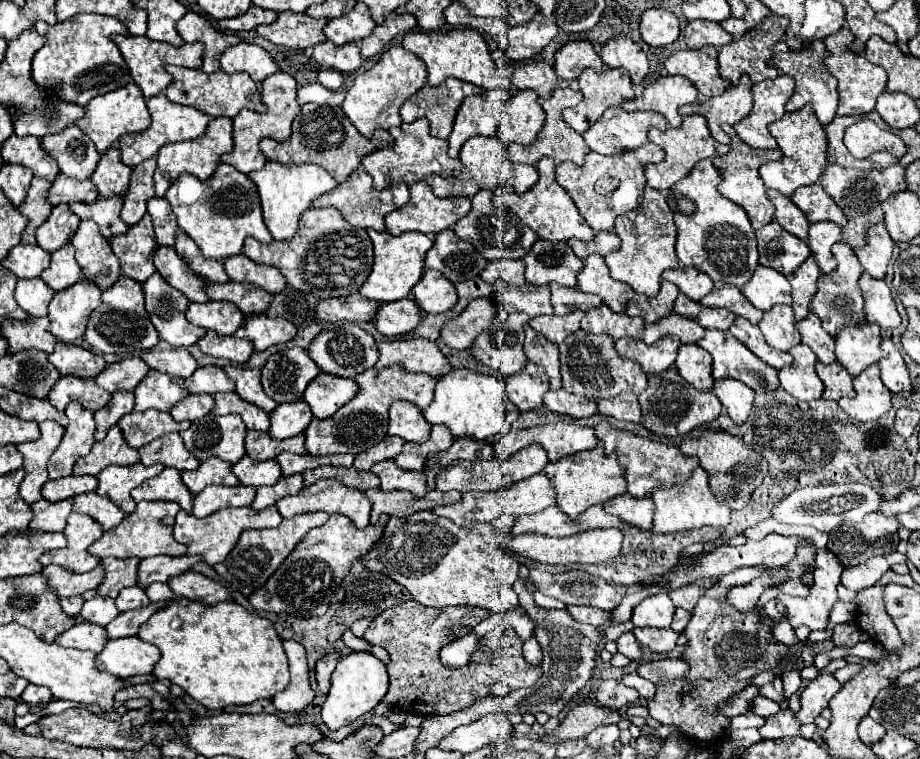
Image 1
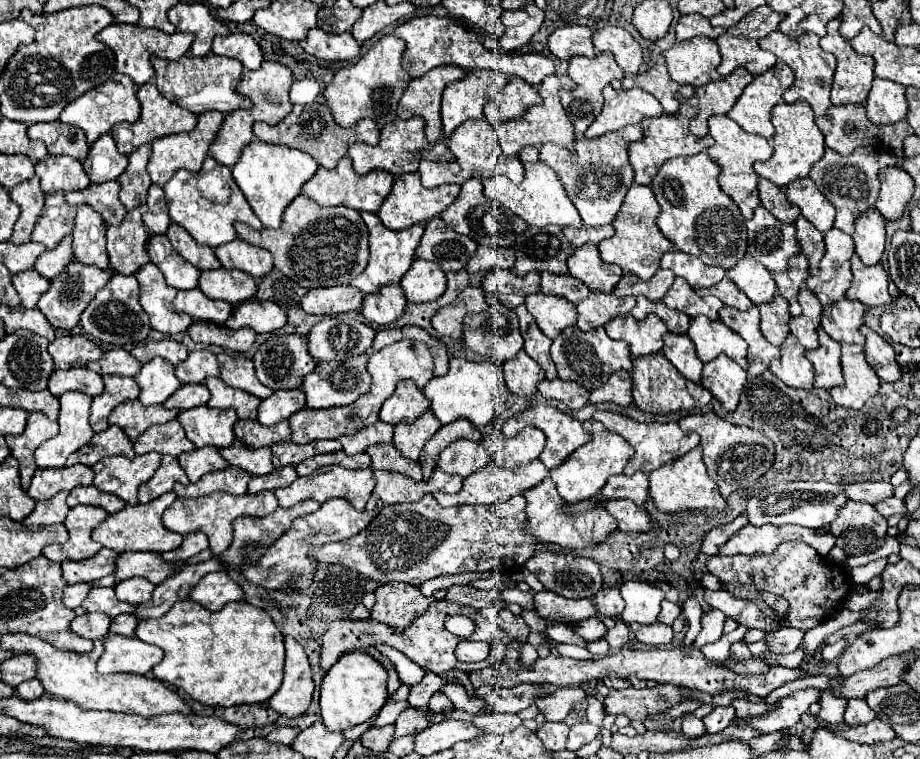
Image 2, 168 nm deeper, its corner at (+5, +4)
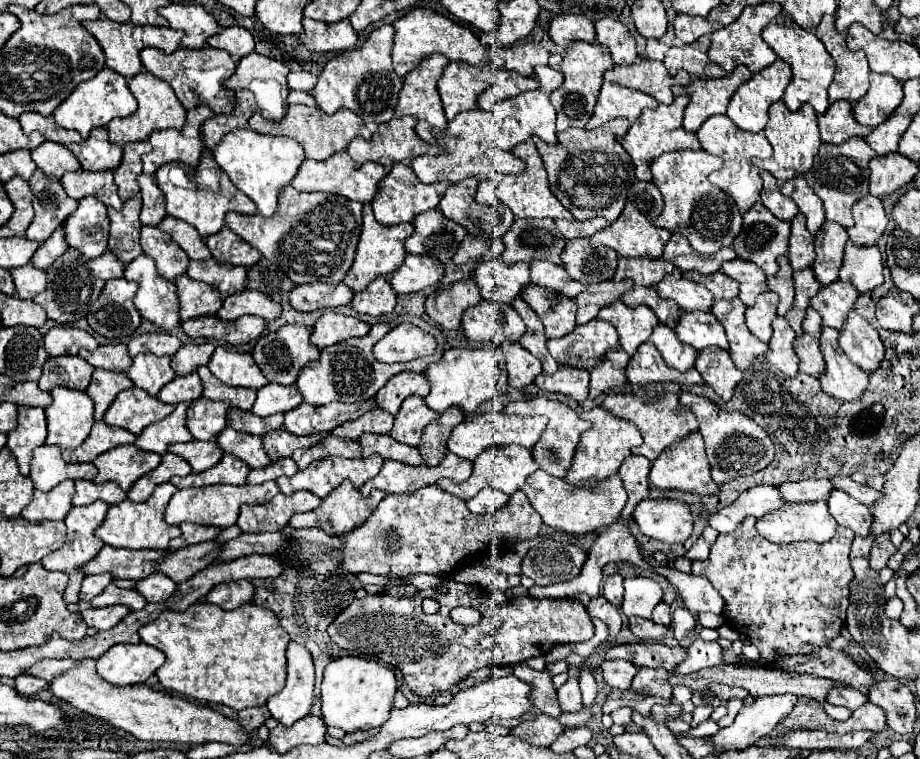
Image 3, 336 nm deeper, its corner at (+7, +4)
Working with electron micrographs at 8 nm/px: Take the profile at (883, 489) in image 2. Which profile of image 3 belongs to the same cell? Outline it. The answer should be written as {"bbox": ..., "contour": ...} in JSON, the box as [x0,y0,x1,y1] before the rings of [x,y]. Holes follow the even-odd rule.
{"bbox":[777,480,833,502],"contour":[[[801,480],[801,482],[781,484],[781,486],[777,486],[777,490],[783,500],[813,502],[813,500],[827,500],[833,486],[827,480]]]}

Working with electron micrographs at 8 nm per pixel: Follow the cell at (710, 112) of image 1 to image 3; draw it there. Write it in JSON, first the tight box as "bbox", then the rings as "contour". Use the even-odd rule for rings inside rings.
{"bbox":[683,66,753,132],"contour":[[[737,66],[733,72],[729,72],[725,78],[717,80],[701,80],[693,78],[689,86],[685,86],[685,92],[689,94],[689,104],[685,108],[685,120],[683,126],[689,132],[697,132],[699,126],[715,114],[725,114],[727,104],[733,96],[733,92],[751,78],[753,74],[745,66]]]}

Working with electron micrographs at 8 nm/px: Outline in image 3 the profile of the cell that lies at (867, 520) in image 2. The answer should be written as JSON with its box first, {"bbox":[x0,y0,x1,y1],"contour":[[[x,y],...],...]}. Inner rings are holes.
{"bbox":[829,490,871,534],"contour":[[[833,490],[829,496],[829,512],[837,520],[837,524],[851,528],[855,534],[869,534],[871,526],[871,510],[861,504],[853,496],[841,490]]]}

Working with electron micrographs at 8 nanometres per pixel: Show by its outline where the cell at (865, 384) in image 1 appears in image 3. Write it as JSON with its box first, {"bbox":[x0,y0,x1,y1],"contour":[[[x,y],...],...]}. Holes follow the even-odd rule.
{"bbox":[819,326,867,400],"contour":[[[823,326],[819,348],[825,356],[825,374],[821,374],[821,388],[839,400],[855,400],[859,398],[867,384],[867,372],[863,372],[857,364],[853,364],[845,352],[837,346],[837,330]]]}

